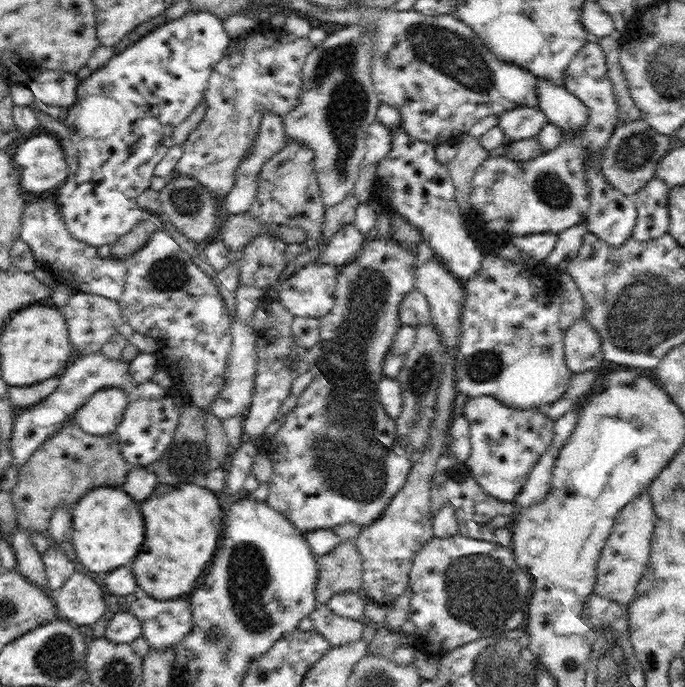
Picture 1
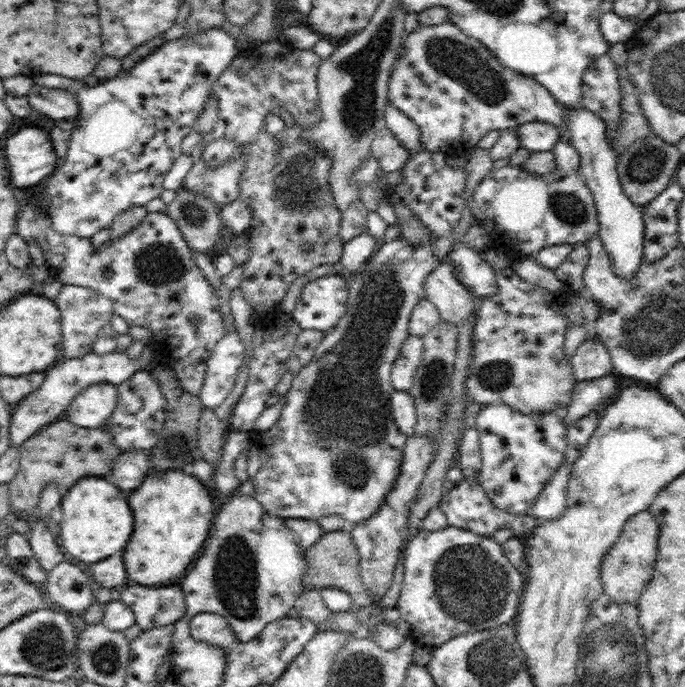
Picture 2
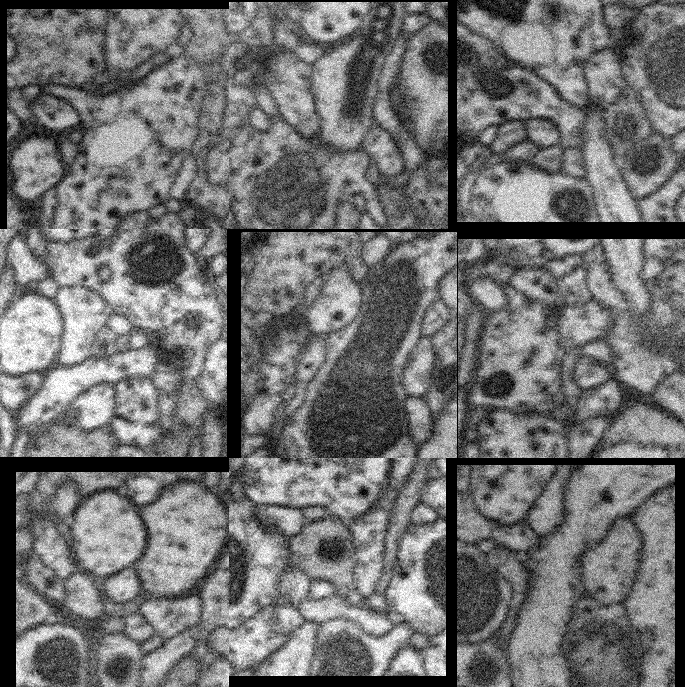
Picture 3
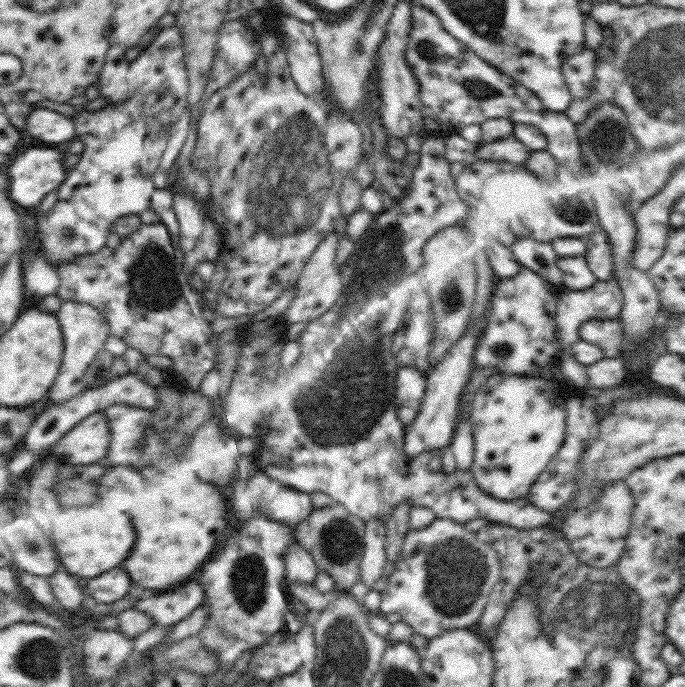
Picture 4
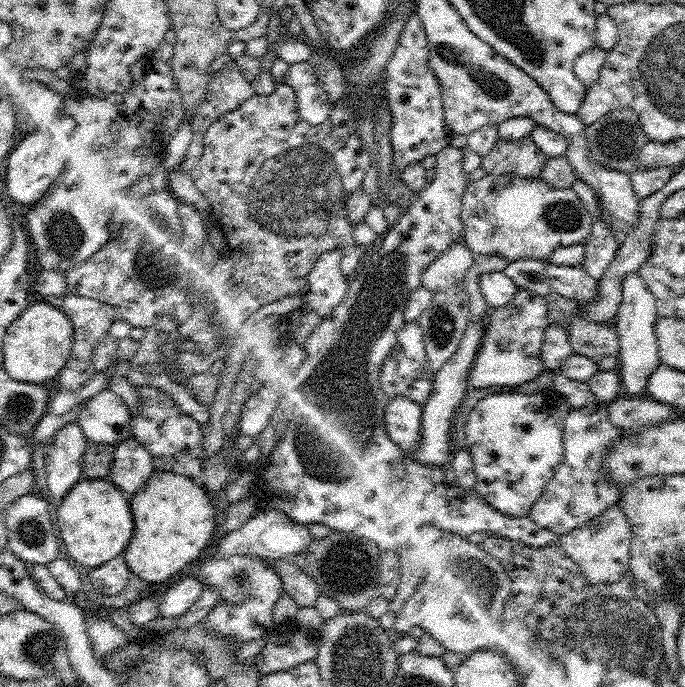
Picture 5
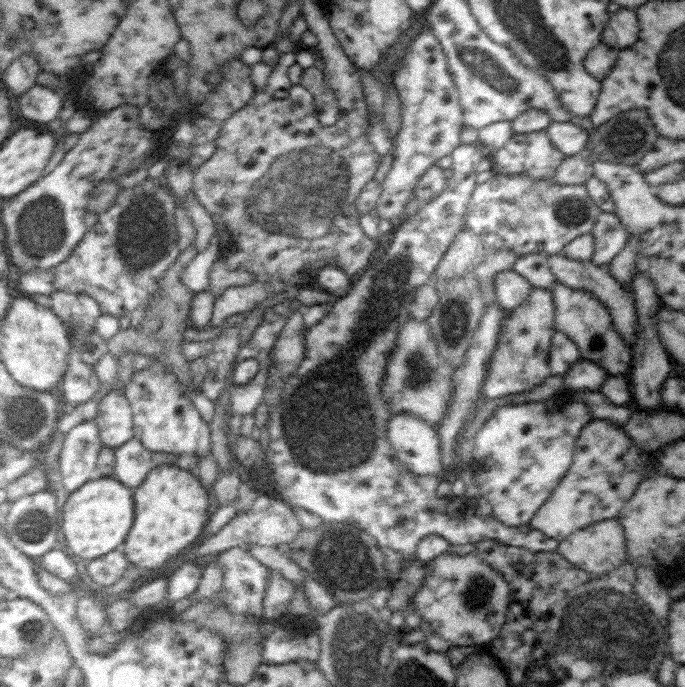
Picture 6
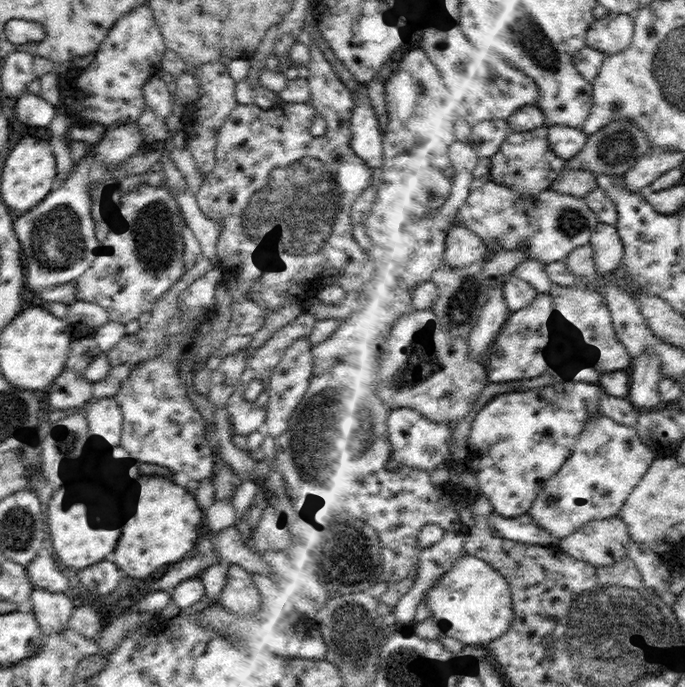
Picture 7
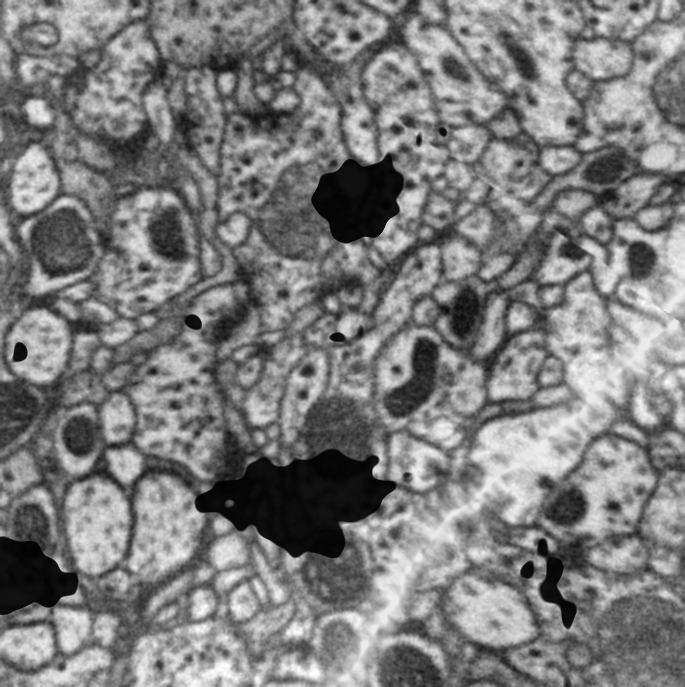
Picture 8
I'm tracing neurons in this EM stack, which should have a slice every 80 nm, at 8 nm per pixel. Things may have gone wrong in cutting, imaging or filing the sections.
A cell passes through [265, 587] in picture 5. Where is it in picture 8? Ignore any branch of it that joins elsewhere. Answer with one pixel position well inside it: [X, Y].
[243, 604]

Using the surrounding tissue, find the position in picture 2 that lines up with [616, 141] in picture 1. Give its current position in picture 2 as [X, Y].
[626, 151]

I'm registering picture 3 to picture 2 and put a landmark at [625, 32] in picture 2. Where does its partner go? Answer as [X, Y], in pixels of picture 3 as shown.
[625, 24]

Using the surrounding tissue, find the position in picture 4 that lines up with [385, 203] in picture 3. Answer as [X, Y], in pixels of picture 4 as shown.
[385, 178]

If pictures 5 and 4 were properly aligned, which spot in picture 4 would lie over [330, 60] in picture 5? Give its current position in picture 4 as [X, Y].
[324, 28]

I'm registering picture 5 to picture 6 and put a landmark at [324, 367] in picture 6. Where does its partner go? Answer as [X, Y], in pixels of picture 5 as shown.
[323, 370]

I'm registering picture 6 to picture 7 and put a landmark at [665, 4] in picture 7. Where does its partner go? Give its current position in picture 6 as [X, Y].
[674, 2]

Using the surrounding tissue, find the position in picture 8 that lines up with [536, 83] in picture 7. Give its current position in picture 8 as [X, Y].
[521, 96]

